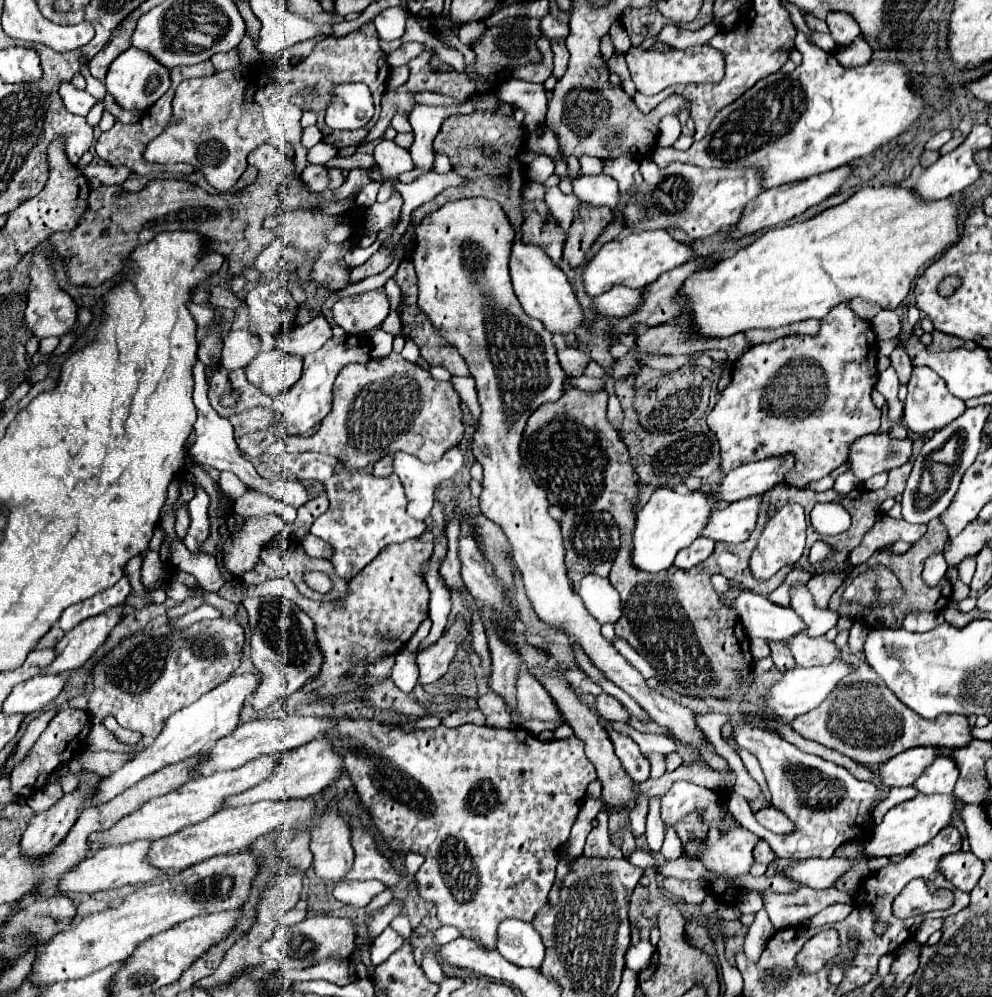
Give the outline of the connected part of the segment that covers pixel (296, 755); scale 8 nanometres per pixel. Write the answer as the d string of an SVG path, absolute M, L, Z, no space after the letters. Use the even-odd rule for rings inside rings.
M326 737L314 739L306 745L284 751L270 777L266 777L264 781L260 781L258 785L254 785L252 789L248 789L244 793L228 797L222 807L240 807L240 805L258 803L258 801L264 801L264 799L268 799L268 801L306 799L306 797L318 795L326 785L330 785L334 779L338 779L340 773L342 773L342 757L334 751L334 747L330 747L330 741Z

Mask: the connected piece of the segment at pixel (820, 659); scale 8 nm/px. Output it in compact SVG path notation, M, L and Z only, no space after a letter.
M796 635L788 639L788 647L802 667L828 665L834 659L842 659L852 667L852 673L846 675L838 687L812 711L790 721L790 727L806 739L812 739L828 749L834 749L858 763L880 765L892 759L894 755L910 747L964 747L972 741L970 725L964 715L938 715L936 719L922 719L918 713L910 711L874 673L874 669L862 661L862 657L838 649L826 637L808 637Z

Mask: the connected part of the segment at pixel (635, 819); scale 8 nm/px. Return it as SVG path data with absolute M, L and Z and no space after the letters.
M640 794L633 810L630 812L630 827L634 837L645 833L649 799L647 795Z

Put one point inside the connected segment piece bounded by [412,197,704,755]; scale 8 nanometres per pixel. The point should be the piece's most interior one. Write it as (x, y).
(461, 256)

